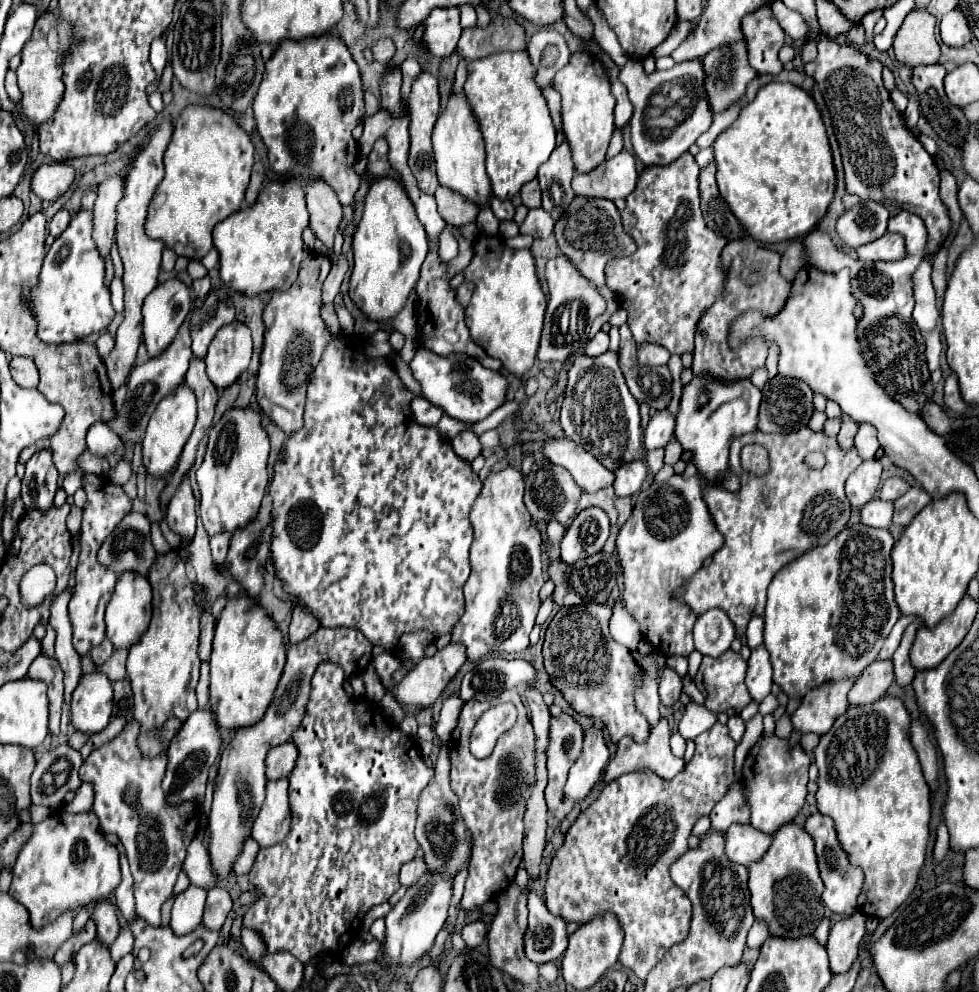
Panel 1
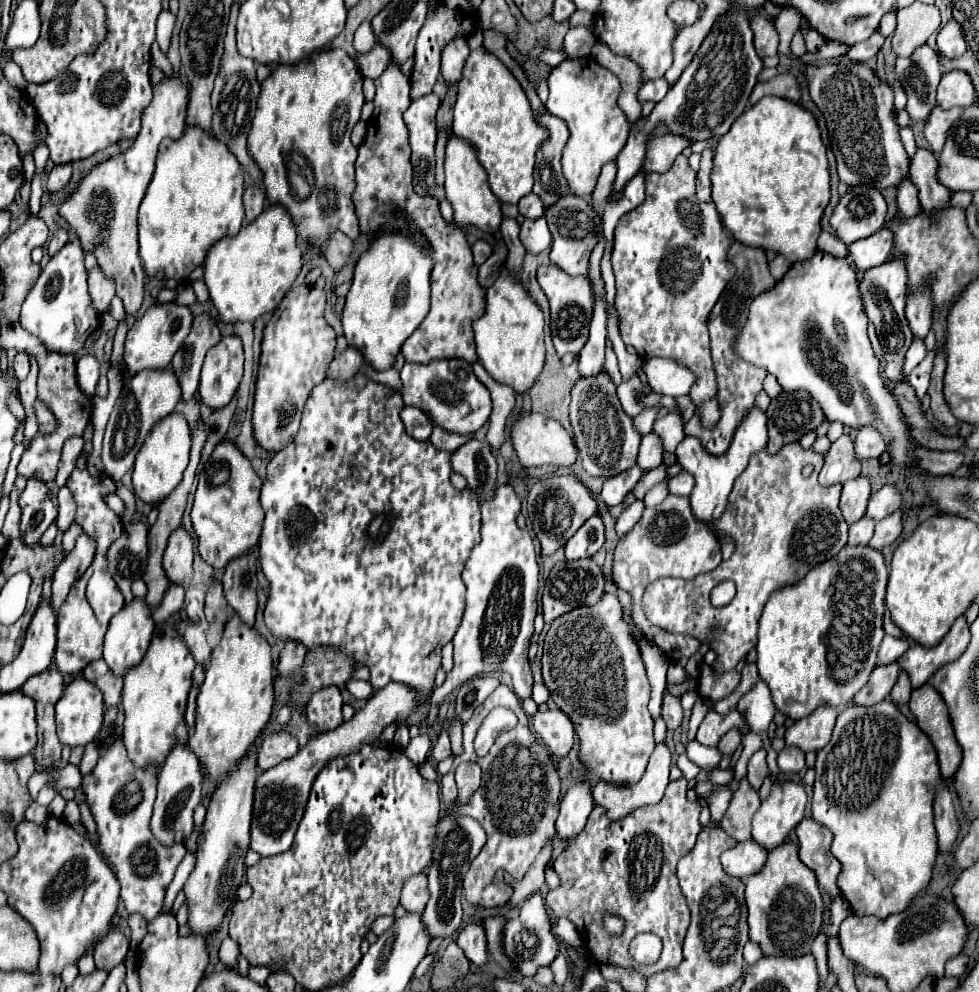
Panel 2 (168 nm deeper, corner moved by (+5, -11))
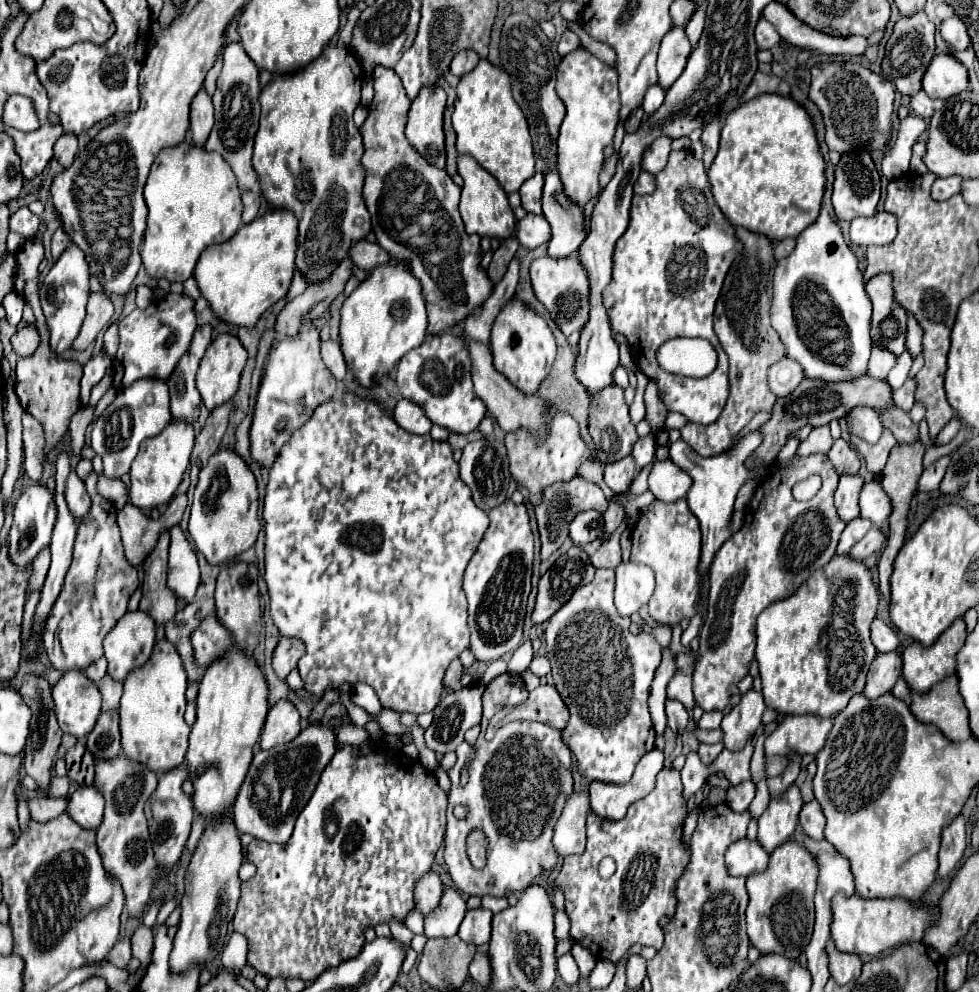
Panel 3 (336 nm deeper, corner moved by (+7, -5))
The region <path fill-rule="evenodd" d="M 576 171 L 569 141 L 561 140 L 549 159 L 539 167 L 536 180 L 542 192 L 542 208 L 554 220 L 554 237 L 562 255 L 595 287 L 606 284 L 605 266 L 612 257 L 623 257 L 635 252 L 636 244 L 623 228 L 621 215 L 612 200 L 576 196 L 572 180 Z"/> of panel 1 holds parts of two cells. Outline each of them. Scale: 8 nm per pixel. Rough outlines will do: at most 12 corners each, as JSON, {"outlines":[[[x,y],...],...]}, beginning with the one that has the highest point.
{"outlines":[[[561,140],[536,176],[554,221],[576,196],[571,145]],[[575,196],[554,221],[562,255],[595,287],[635,252],[612,200]]]}

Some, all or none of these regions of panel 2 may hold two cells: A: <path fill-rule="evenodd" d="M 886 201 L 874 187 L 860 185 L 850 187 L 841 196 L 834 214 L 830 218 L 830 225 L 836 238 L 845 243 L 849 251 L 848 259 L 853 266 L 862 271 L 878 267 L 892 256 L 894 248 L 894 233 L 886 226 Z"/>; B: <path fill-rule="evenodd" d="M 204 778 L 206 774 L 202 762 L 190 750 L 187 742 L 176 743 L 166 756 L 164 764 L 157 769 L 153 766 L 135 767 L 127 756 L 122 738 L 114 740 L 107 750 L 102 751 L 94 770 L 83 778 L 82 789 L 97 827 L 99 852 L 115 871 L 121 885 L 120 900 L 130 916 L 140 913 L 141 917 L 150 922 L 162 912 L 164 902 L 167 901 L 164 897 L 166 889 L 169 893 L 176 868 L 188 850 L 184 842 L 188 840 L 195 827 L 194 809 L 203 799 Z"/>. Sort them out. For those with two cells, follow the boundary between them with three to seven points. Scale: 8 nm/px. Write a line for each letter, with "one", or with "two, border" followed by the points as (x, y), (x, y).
A: two, border (885, 225), (872, 234), (855, 240), (848, 246)
B: two, border (158, 769), (149, 829), (163, 844), (183, 844)

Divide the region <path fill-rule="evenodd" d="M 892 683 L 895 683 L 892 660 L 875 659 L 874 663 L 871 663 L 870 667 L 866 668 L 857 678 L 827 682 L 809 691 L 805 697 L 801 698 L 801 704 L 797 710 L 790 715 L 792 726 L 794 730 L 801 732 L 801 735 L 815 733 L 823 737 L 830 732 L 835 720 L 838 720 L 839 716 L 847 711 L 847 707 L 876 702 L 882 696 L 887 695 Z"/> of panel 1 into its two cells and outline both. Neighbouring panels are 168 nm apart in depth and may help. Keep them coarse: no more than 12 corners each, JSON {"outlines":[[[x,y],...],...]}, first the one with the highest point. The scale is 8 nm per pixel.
{"outlines":[[[875,659],[854,678],[849,705],[876,702],[894,679],[892,660]],[[854,679],[809,691],[790,715],[794,730],[819,737],[850,706]]]}

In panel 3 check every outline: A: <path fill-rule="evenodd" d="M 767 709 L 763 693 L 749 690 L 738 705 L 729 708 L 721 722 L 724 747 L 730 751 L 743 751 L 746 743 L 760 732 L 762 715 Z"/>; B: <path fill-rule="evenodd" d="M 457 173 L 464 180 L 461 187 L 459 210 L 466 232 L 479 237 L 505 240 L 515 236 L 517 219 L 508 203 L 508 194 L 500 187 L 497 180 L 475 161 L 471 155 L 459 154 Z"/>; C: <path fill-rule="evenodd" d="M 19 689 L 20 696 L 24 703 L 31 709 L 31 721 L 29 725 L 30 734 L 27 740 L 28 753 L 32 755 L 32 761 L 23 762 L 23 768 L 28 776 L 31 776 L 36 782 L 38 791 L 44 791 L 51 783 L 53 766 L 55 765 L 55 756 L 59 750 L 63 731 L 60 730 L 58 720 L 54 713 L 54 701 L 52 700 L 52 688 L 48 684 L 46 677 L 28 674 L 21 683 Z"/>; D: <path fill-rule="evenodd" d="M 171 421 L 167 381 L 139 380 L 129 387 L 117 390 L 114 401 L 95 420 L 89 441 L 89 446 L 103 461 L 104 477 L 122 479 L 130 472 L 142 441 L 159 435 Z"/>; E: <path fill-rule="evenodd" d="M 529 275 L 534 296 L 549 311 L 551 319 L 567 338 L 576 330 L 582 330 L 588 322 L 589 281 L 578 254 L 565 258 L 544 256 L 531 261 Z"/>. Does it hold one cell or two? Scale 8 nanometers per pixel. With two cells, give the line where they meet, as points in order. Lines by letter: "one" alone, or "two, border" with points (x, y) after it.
A: one
B: one
C: one
D: one
E: one

